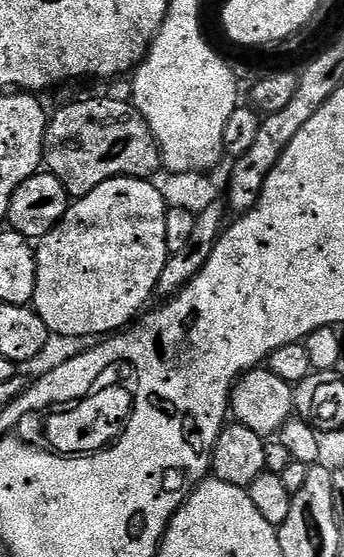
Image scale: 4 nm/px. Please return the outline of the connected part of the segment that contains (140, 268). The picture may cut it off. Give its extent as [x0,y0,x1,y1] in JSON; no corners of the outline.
[32,177,168,339]

